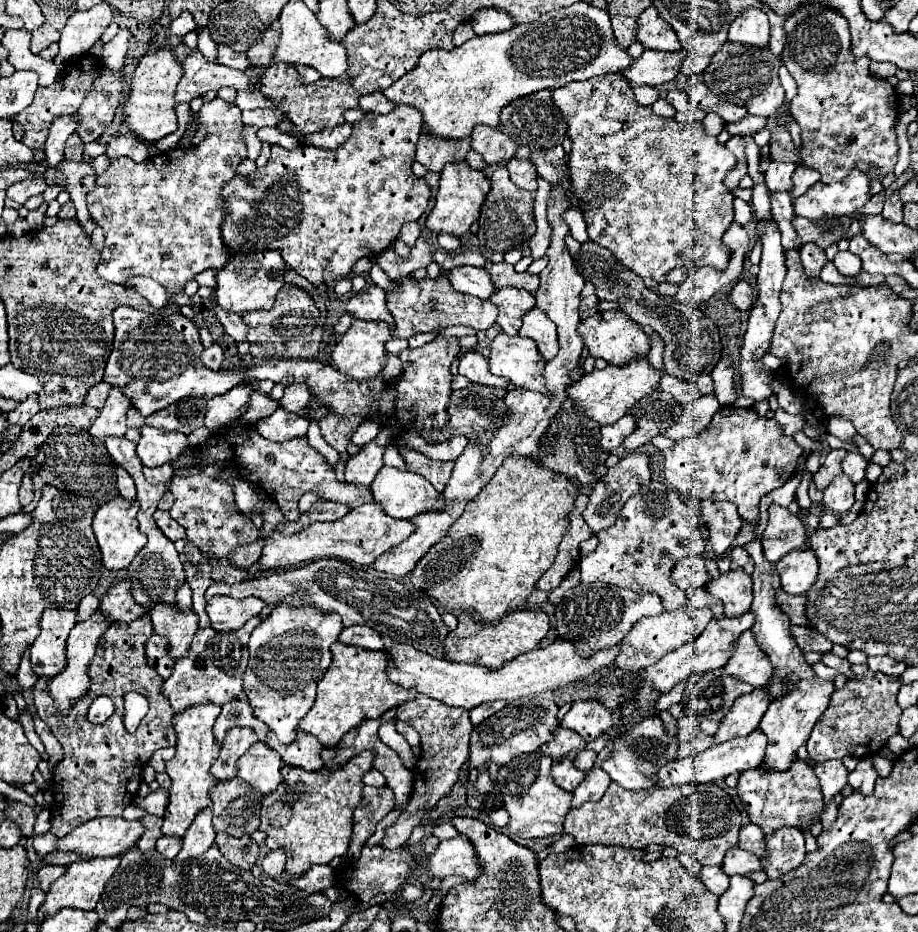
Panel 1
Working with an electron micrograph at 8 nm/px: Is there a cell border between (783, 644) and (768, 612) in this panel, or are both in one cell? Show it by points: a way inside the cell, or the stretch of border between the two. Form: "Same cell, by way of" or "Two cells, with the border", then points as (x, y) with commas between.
Same cell, by way of (771, 629)

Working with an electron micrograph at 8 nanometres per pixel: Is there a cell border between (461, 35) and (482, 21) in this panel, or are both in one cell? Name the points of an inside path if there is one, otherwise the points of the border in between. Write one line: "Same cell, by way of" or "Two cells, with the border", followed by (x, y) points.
Two cells, with the border (469, 21), (469, 24), (471, 24), (471, 28), (473, 28), (473, 32), (475, 32), (476, 35)

